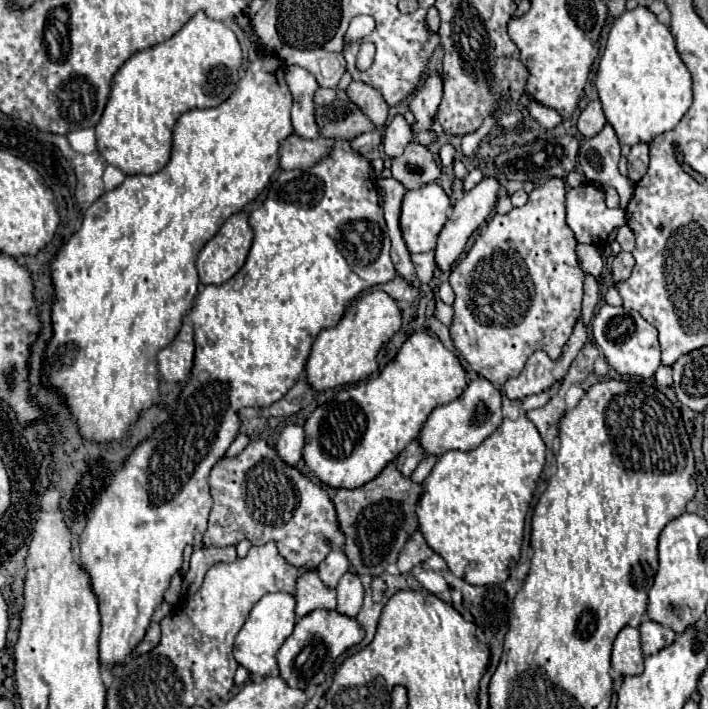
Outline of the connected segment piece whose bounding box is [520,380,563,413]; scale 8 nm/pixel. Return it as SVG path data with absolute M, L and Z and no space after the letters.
M563 380L556 382L548 390L533 396L526 397L522 400L520 410L524 413L527 411L544 406L559 390Z

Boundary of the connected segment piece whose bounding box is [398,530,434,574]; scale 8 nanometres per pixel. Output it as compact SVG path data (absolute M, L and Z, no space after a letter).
M416 530L416 532L408 538L404 550L400 552L400 558L398 558L400 574L408 574L416 564L424 564L432 554L434 554L434 550L426 544L422 532Z

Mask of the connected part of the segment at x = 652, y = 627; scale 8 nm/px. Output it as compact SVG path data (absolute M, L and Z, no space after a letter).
M644 620L640 624L640 636L642 636L642 652L644 654L656 654L662 646L668 646L676 638L674 630L666 628L658 622L652 622L652 620Z

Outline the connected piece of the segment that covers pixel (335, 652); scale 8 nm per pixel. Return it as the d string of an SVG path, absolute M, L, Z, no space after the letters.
M312 610L310 614L302 616L294 632L286 638L282 648L278 650L278 668L282 678L290 682L290 686L298 686L300 690L306 690L310 682L322 684L330 668L334 668L336 660L354 644L360 644L364 638L364 628L356 618L350 618L346 614L340 614L336 610Z

